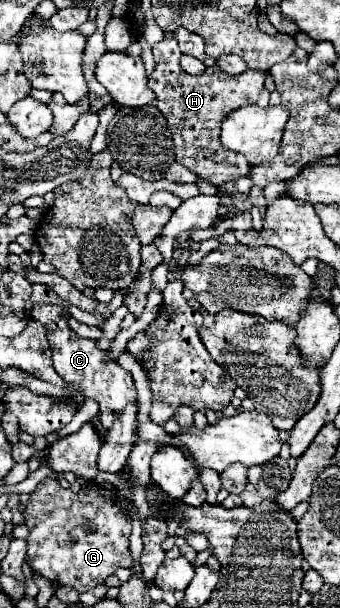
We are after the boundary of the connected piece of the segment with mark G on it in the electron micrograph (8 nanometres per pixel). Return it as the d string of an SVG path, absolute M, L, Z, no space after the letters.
M45 478L35 492L31 492L31 500L23 512L25 526L29 528L27 536L27 564L33 572L45 576L53 584L75 588L77 592L87 592L107 580L117 568L131 568L131 552L129 552L129 534L131 534L131 520L127 520L121 510L107 498L97 494L97 486L91 482L87 490L79 494L71 492L69 488L61 488L57 478Z

